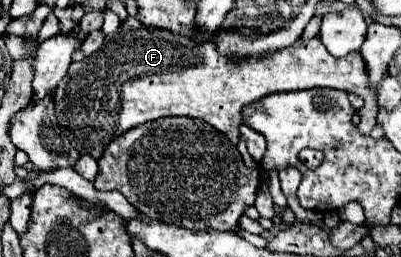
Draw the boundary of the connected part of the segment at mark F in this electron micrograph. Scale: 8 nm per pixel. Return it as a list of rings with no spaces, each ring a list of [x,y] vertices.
[[[133,29],[133,31],[117,31],[107,35],[105,45],[95,51],[91,57],[77,61],[69,67],[67,77],[55,89],[55,107],[59,123],[65,125],[65,131],[75,145],[77,151],[87,151],[91,157],[99,159],[103,149],[115,141],[119,135],[129,131],[135,125],[145,121],[161,119],[161,117],[193,117],[201,119],[221,133],[225,133],[233,143],[239,141],[239,125],[243,119],[243,109],[261,97],[283,91],[303,91],[313,87],[331,88],[357,93],[365,99],[365,115],[361,117],[359,131],[371,133],[375,127],[375,93],[371,93],[371,85],[367,85],[367,71],[363,69],[363,57],[359,53],[351,53],[343,59],[331,57],[319,37],[299,39],[295,45],[287,49],[279,49],[279,53],[271,53],[271,57],[249,57],[247,61],[231,61],[225,53],[217,51],[213,39],[195,41],[185,35],[167,33],[163,29]]]

